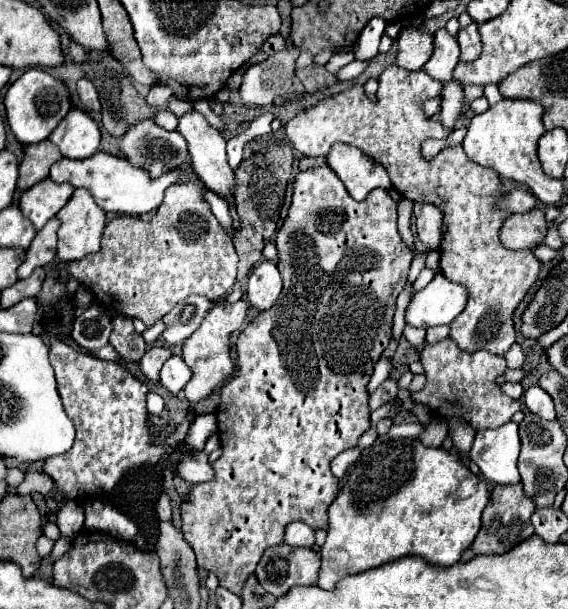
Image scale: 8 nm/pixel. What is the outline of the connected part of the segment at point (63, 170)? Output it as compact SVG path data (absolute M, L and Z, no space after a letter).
M96 152L94 156L86 160L70 160L62 158L50 168L50 178L54 182L68 182L74 188L88 188L92 196L96 198L96 204L100 204L102 210L114 212L114 214L124 214L124 216L140 216L156 210L162 204L164 190L177 182L179 173L176 170L162 174L160 178L152 180L146 170L132 166L126 158L106 154L106 152Z

